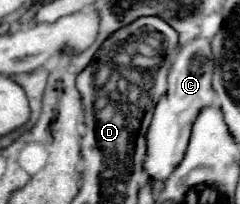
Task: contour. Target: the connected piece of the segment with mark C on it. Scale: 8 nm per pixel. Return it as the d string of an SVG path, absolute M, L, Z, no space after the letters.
M194 39L188 45L184 45L176 57L176 61L170 67L168 73L168 89L160 97L152 123L146 131L146 157L144 157L144 171L152 179L152 183L164 183L172 169L180 165L184 159L188 139L192 125L200 111L204 107L210 107L214 101L214 91L212 91L212 69L214 69L214 57L210 51L210 43L206 39Z

